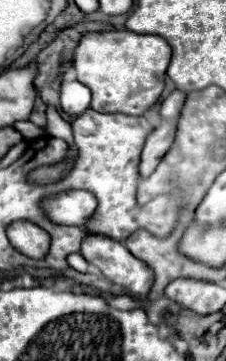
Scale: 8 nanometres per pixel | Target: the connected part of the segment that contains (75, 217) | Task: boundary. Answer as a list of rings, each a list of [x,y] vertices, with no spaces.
[[[68,190],[42,200],[42,210],[54,224],[82,226],[96,210],[94,194],[86,190]]]

